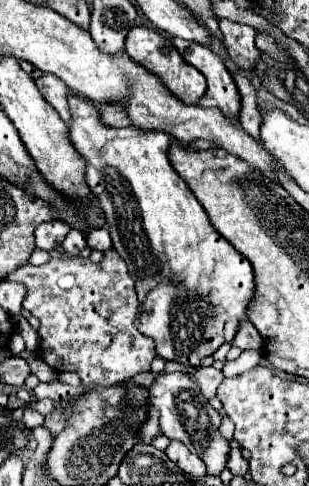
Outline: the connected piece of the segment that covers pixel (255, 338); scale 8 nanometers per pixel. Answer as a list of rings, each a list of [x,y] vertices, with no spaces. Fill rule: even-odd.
[[[242,322],[240,330],[234,338],[234,346],[238,346],[240,350],[256,350],[256,352],[264,350],[262,336],[258,334],[258,330],[250,322]]]

